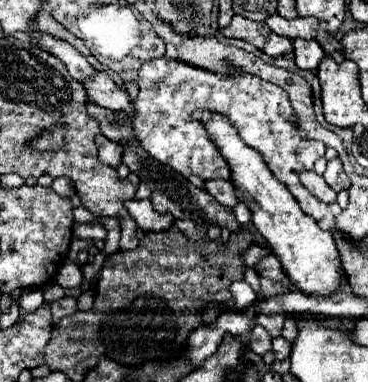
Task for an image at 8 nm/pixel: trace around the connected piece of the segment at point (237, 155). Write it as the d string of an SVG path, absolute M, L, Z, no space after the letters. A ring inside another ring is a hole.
M195 111L191 119L203 123L207 129L213 145L219 149L223 159L229 165L231 171L231 183L235 185L239 201L243 201L251 211L251 221L255 229L265 237L265 241L273 247L277 259L283 265L285 275L299 287L299 291L307 295L331 295L339 291L345 283L345 275L341 271L341 259L339 251L333 239L331 231L323 231L311 215L303 213L301 207L295 203L295 197L289 195L287 187L279 183L259 151L247 147L237 129L229 123L229 119L217 111Z

